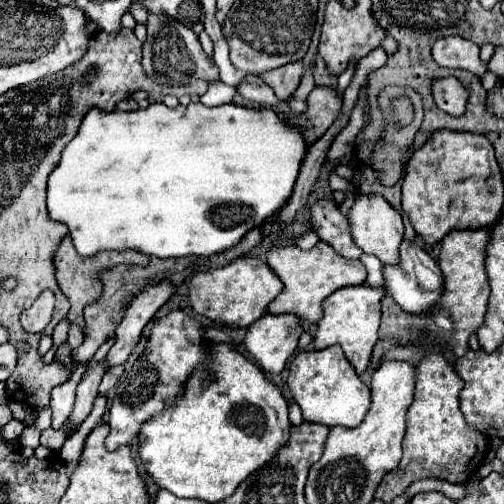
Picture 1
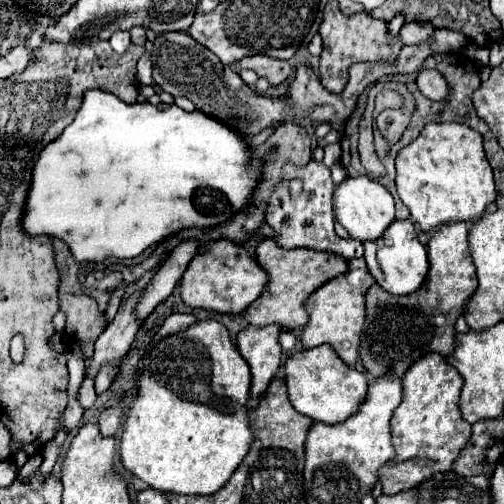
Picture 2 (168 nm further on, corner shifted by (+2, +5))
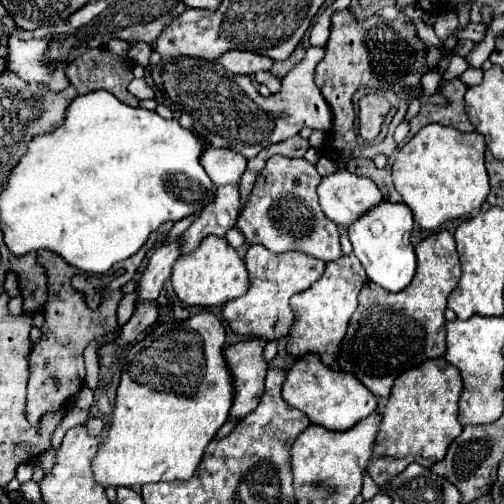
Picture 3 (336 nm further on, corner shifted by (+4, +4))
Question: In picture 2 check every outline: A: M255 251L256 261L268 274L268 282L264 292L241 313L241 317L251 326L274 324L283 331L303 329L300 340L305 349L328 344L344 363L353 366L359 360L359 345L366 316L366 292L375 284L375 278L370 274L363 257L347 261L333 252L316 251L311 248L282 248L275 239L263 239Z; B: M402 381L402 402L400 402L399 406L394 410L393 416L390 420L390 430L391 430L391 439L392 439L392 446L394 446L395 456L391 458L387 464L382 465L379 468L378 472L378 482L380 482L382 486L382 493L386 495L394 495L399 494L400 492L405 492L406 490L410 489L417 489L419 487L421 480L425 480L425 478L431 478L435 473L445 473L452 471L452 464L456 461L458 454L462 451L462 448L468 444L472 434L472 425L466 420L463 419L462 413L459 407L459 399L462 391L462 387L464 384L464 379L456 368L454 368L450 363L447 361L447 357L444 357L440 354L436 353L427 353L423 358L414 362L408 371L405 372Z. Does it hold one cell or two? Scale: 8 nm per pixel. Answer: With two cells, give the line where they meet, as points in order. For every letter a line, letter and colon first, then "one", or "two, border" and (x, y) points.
A: two, border (348, 261), (346, 271), (329, 278), (303, 302), (308, 317), (303, 328)
B: one

